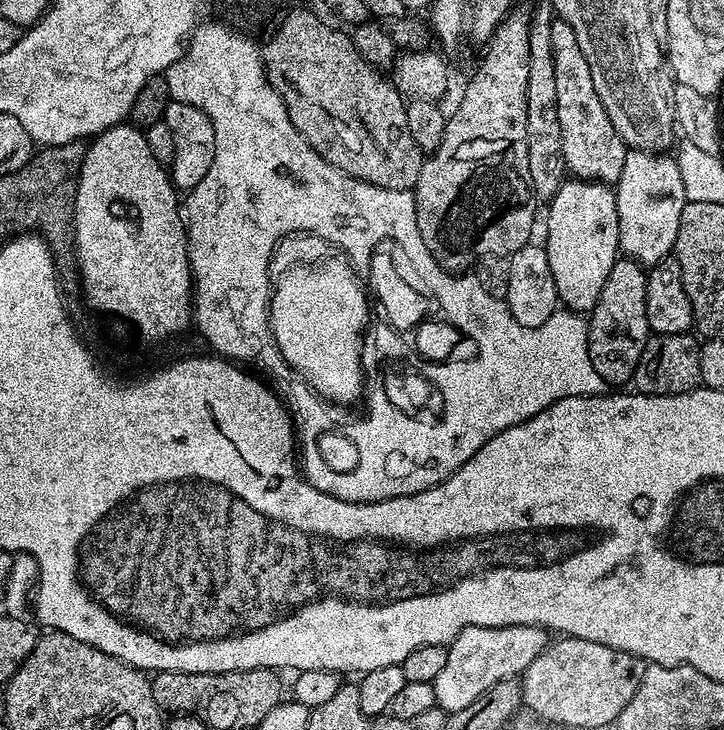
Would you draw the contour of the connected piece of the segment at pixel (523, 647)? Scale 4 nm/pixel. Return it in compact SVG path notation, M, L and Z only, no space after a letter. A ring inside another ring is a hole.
M468 626L463 628L447 645L448 657L446 667L439 672L433 682L432 689L436 695L436 707L451 714L458 710L466 710L470 702L474 702L490 686L503 680L519 677L542 654L550 643L550 636L543 628L535 626L502 626L487 628L486 626Z

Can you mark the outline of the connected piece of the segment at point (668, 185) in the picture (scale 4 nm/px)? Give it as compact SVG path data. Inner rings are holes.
M629 150L626 162L622 165L622 174L614 186L616 205L618 206L618 234L620 235L620 252L629 260L651 266L662 257L669 255L676 247L678 238L678 218L682 218L685 206L682 174L671 155L659 152L638 152Z

